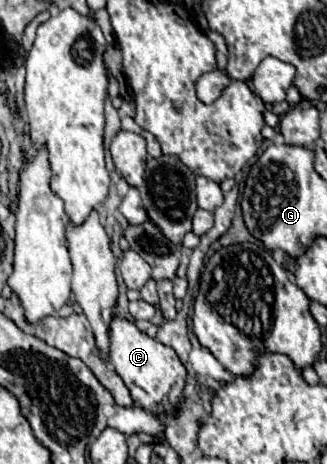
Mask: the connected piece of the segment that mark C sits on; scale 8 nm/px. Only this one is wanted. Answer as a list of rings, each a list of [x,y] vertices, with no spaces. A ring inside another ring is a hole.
[[[113,316],[109,324],[109,360],[115,368],[115,372],[123,378],[125,386],[131,392],[131,398],[139,402],[141,408],[159,414],[159,412],[171,412],[179,404],[181,390],[185,386],[185,366],[177,358],[175,350],[153,340],[145,332],[141,332],[133,322]]]

